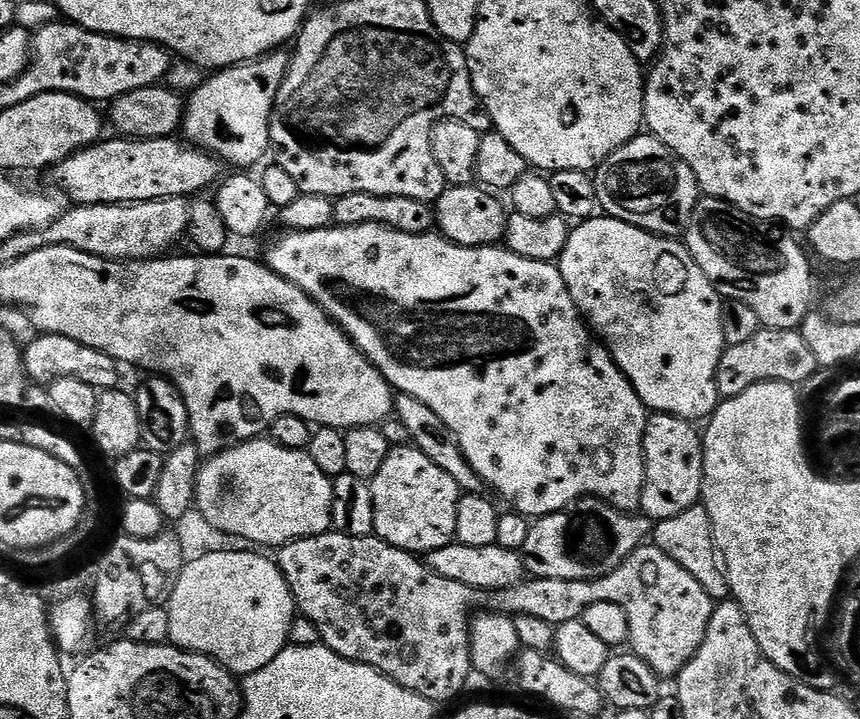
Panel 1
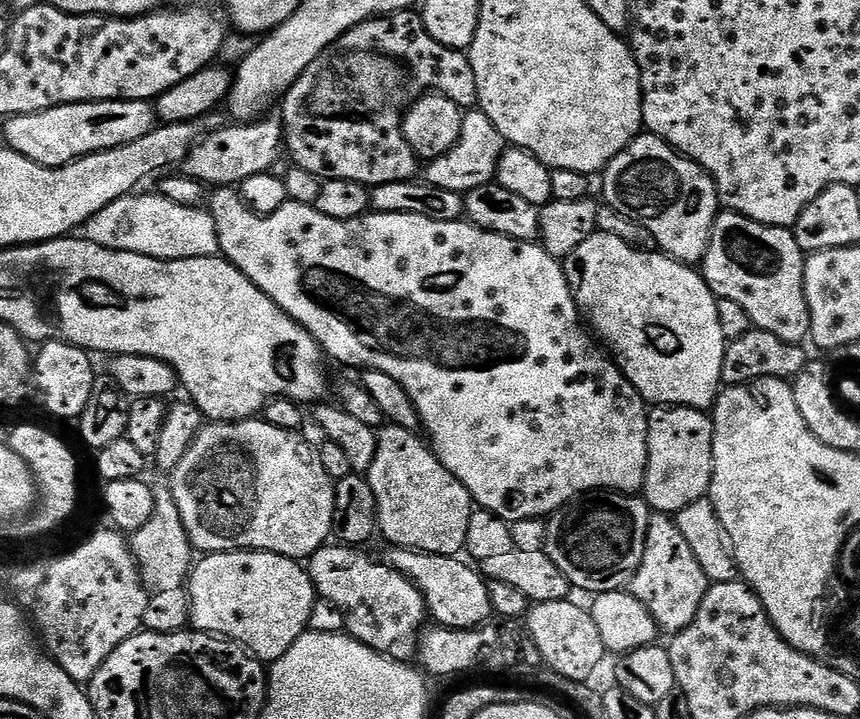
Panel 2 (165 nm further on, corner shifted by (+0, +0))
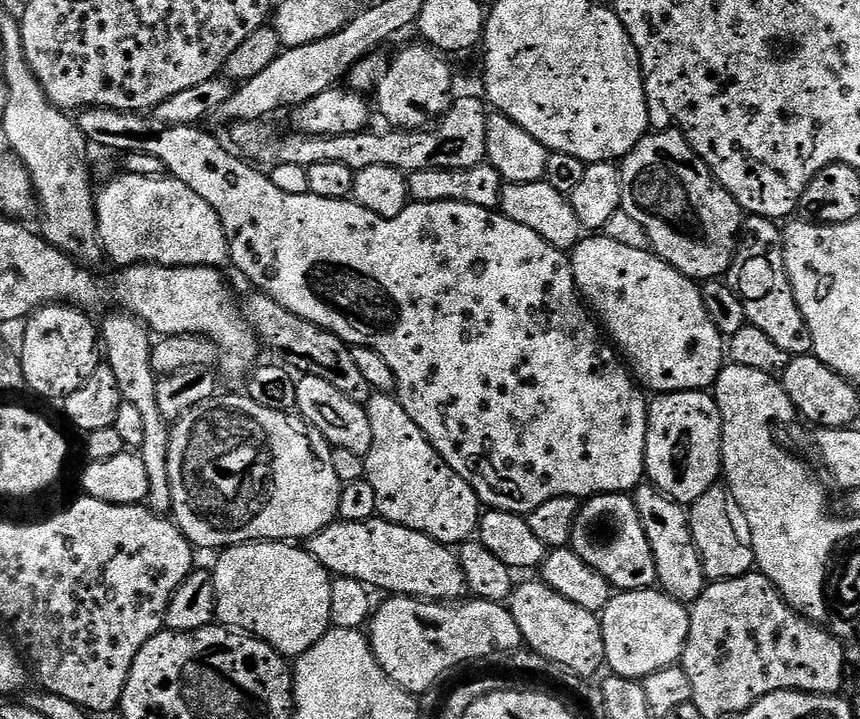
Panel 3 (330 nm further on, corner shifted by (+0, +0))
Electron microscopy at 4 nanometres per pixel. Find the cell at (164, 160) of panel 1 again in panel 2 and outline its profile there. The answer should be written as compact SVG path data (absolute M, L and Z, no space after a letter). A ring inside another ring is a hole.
M257 118L251 122L232 122L205 135L190 149L186 159L187 175L205 186L239 186L254 174L273 171L285 147L284 126L279 119Z

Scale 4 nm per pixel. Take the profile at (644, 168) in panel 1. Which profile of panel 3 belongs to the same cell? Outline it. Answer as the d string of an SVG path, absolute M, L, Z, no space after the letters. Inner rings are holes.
M656 130L641 138L619 165L621 209L642 222L651 251L697 282L723 277L732 267L740 239L742 210L712 176L678 130Z

